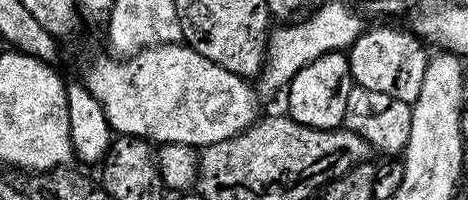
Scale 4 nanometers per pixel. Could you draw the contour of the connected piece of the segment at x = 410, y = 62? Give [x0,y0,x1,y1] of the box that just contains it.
[347,28,430,105]

